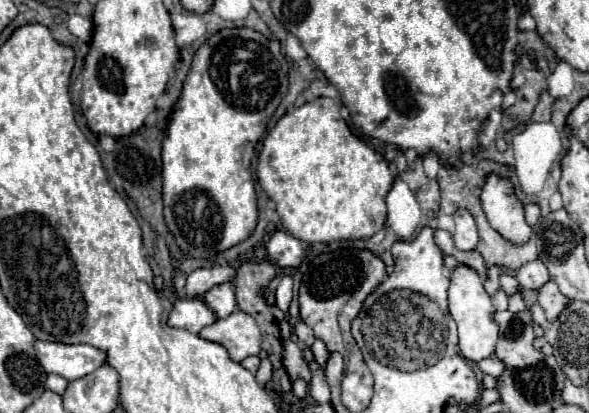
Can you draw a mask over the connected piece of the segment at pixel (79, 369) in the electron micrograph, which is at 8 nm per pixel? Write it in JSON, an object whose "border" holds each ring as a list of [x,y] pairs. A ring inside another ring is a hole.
{"border":[[[35,342],[39,364],[47,374],[63,376],[67,382],[93,374],[105,364],[105,352],[89,344],[59,344],[59,342]]]}

